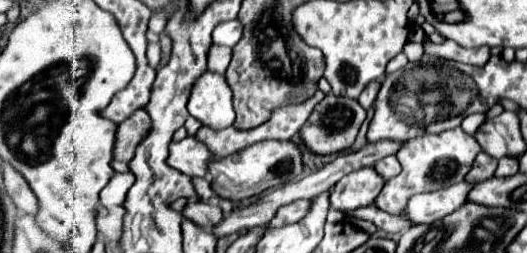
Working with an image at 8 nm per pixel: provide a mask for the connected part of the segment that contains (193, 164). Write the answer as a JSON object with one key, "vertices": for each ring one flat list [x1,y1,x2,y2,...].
{"vertices":[[185,137,183,141,171,143,171,155,167,163,191,177,207,177,211,153,207,145,201,145,201,141,195,141,195,137]]}

